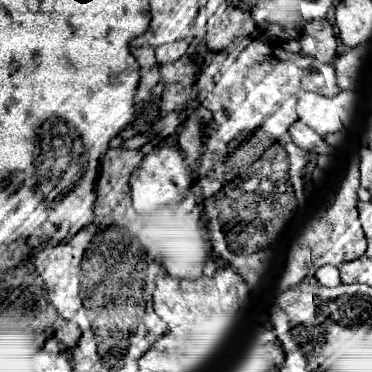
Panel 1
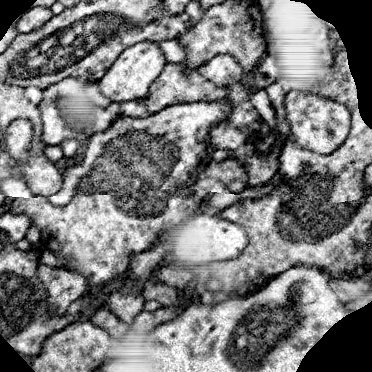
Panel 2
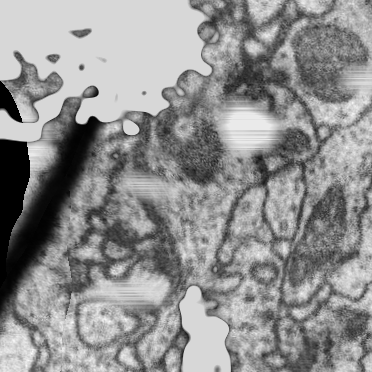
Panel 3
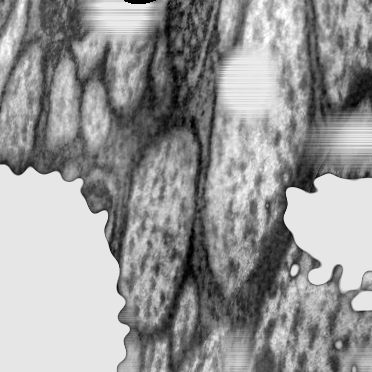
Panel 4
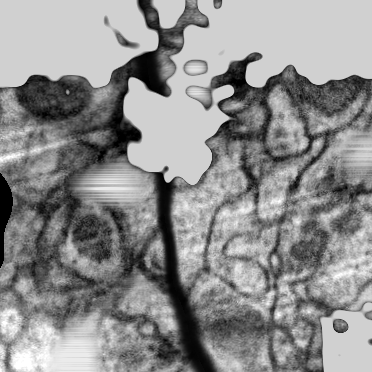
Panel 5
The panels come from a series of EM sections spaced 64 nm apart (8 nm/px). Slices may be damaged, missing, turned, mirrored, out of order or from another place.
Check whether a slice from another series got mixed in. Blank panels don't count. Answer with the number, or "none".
4

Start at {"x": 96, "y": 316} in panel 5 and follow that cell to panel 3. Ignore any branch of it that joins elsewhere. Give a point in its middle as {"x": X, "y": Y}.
{"x": 91, "y": 253}

